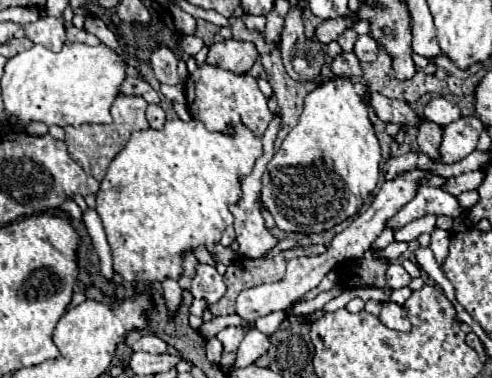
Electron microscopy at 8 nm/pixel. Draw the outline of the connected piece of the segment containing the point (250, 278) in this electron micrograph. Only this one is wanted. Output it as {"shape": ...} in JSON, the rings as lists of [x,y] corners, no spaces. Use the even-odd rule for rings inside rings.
{"shape":[[[311,245],[309,248],[291,248],[281,252],[279,256],[271,258],[271,260],[251,260],[251,258],[237,258],[225,272],[225,284],[227,284],[227,292],[225,296],[209,306],[209,312],[215,316],[225,316],[225,314],[233,314],[233,306],[235,306],[235,298],[239,296],[241,290],[245,288],[253,288],[265,282],[277,282],[283,278],[285,274],[285,266],[293,256],[315,256],[326,251],[324,245]]]}

